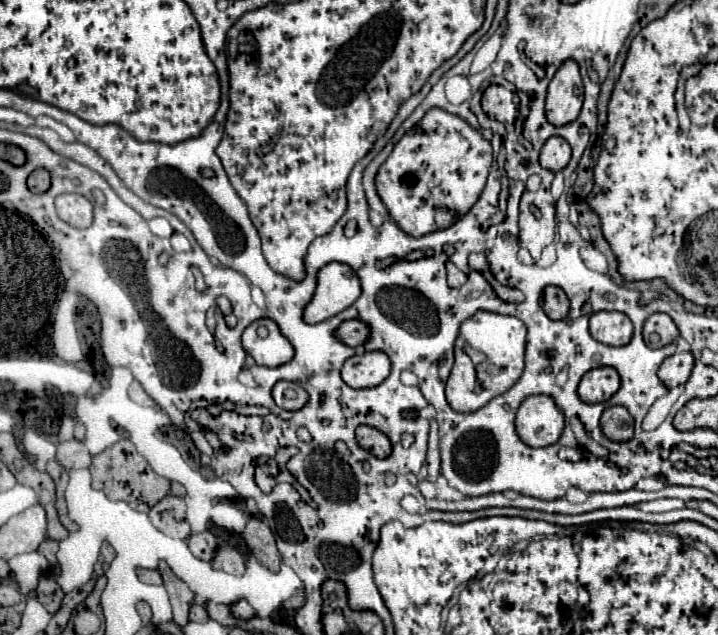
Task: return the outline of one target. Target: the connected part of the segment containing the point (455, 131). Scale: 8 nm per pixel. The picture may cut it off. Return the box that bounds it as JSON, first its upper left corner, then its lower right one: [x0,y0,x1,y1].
[376,108,492,236]

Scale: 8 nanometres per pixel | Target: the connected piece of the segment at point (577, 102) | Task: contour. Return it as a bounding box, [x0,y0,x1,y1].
[546,60,584,126]

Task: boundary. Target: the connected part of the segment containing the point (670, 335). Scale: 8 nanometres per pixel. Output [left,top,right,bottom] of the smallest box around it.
[642,312,680,348]

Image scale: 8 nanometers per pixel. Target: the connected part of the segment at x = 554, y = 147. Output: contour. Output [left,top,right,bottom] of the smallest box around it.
[540,138,570,172]

